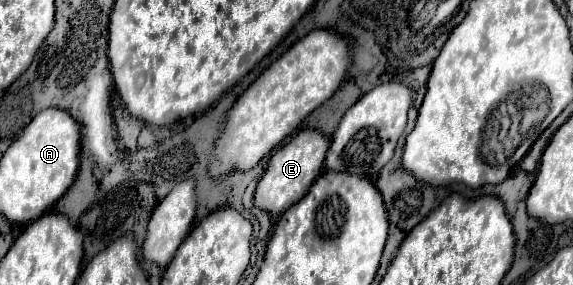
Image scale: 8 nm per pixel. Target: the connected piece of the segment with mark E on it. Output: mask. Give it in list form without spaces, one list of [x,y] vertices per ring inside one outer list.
[[[303,129],[295,137],[291,137],[289,143],[279,147],[275,151],[275,155],[271,157],[265,175],[257,183],[255,207],[263,209],[267,213],[273,213],[273,215],[281,215],[291,205],[295,205],[309,191],[313,181],[321,175],[321,169],[323,169],[329,145],[331,145],[331,139],[327,135],[323,135],[321,131],[317,131],[317,129]]]

